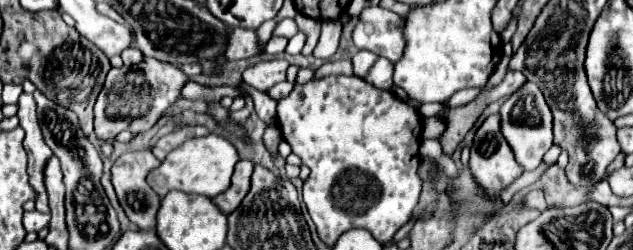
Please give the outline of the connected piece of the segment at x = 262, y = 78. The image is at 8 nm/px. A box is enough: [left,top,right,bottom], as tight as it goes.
[242,59,290,91]

